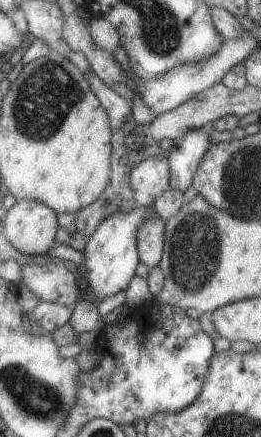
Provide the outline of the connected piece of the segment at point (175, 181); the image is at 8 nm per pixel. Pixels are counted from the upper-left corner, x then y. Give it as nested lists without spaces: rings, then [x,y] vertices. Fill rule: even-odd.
[[[204,127],[188,130],[182,138],[173,141],[173,147],[166,155],[169,163],[169,187],[184,193],[192,183],[203,153],[213,142],[207,137]]]

